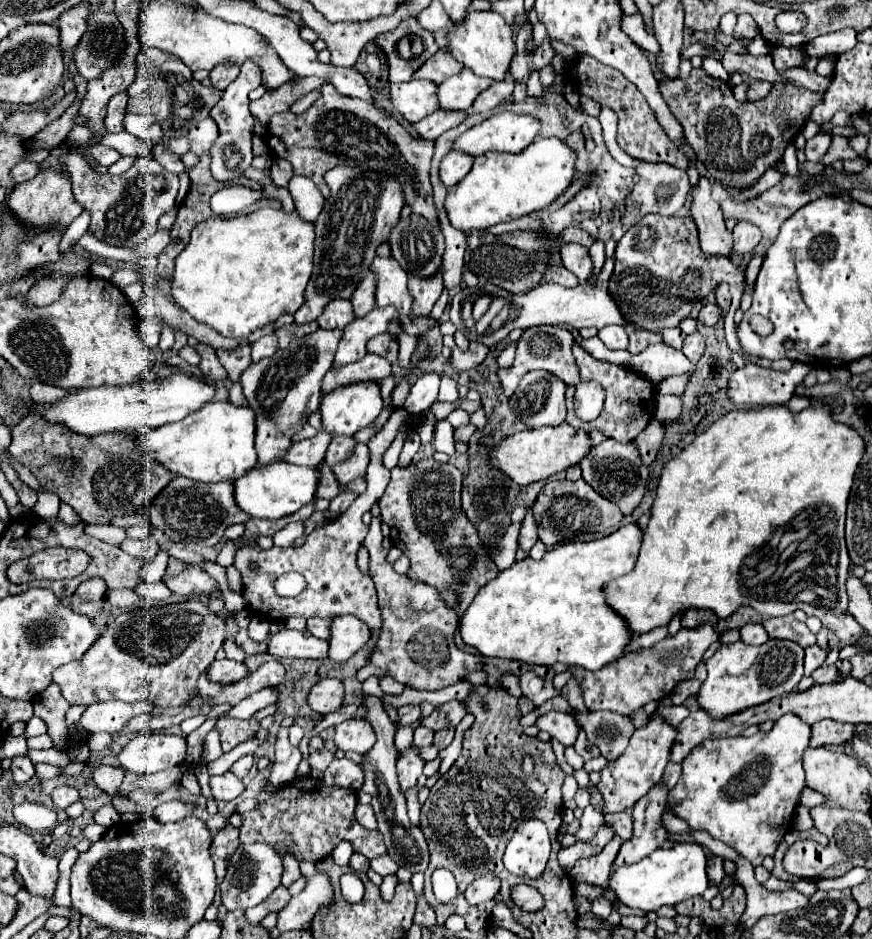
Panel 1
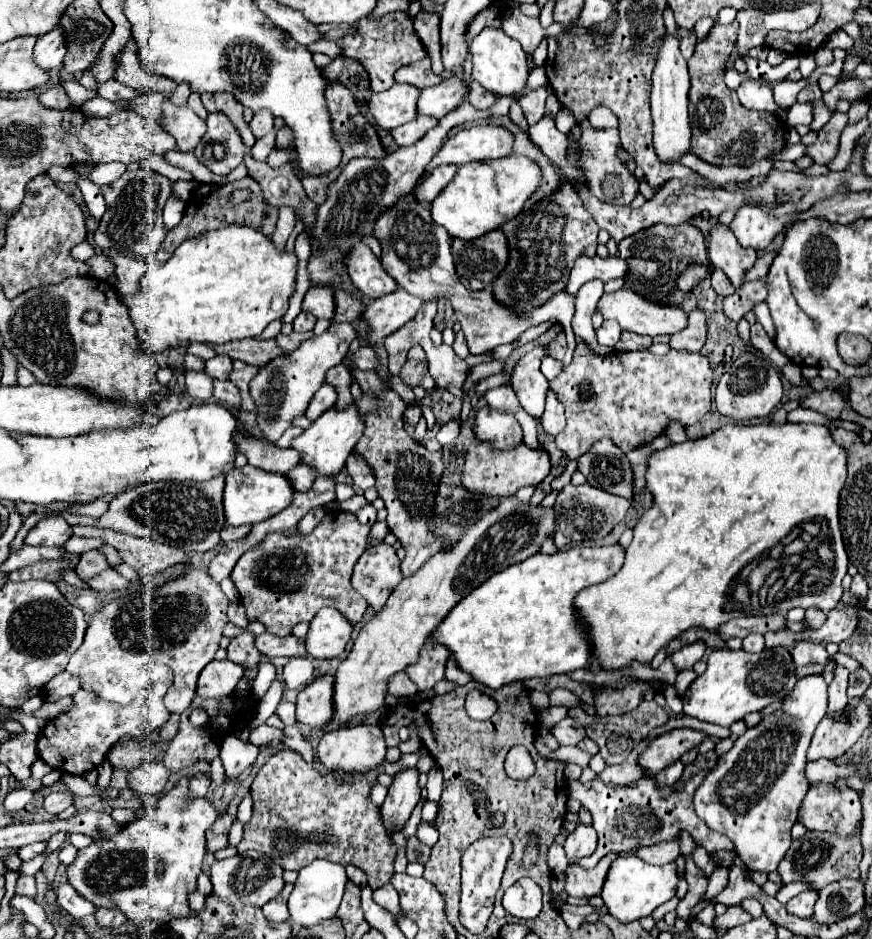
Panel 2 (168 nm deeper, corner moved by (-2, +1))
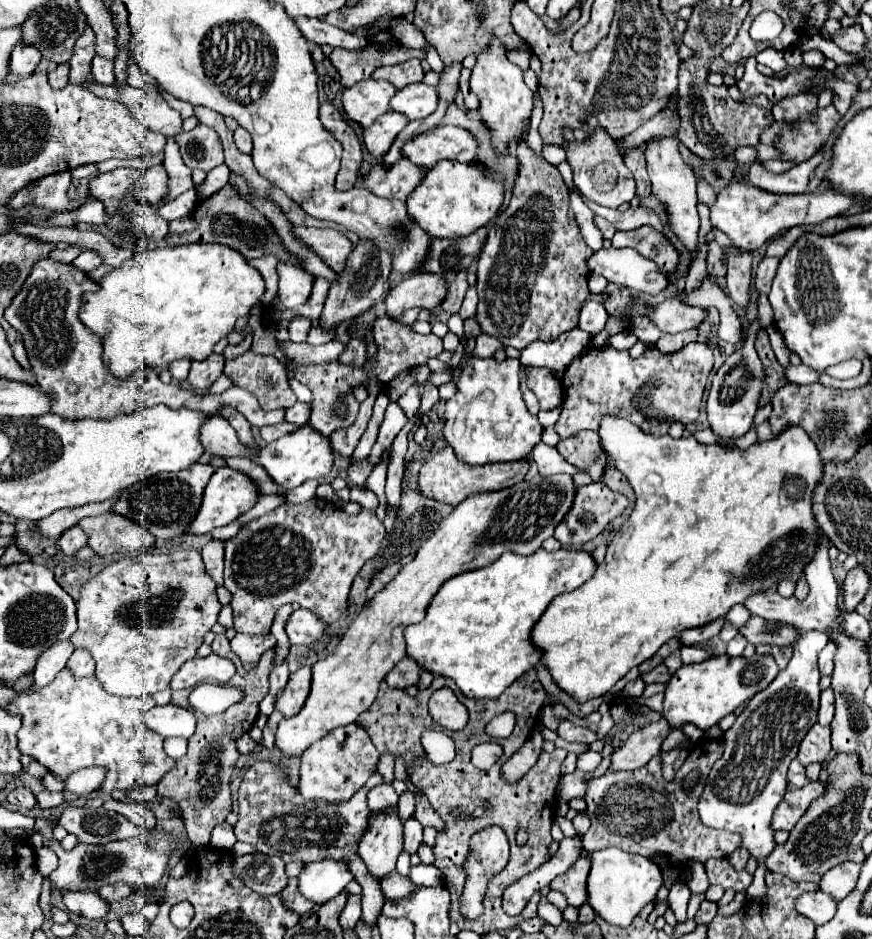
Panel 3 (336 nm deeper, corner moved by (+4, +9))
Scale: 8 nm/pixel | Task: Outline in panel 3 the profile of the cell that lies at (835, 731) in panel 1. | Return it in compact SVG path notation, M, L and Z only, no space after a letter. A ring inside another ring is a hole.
M819 722L811 726L807 736L799 746L799 760L803 766L811 762L823 762L831 752L831 726L821 726Z

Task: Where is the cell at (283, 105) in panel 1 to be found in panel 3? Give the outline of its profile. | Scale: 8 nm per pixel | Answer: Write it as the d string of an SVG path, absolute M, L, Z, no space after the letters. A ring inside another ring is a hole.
M241 126L235 130L235 144L237 144L237 148L241 152L251 152L253 150L253 138L251 138L251 134L245 128L241 128Z

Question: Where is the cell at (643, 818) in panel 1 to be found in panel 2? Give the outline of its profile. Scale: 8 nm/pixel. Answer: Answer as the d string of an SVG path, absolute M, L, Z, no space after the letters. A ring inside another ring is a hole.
M677 760L677 762L673 762L671 766L667 766L665 770L661 770L661 772L655 776L655 780L657 780L659 784L675 784L675 782L681 778L683 768L685 768L685 764L683 764L681 760Z

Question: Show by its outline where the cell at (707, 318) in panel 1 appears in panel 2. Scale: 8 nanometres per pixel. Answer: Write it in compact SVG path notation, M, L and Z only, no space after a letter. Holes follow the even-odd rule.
M753 280L745 282L741 290L725 298L725 314L739 322L747 312L753 310L755 304L763 302L767 298L767 282L765 280Z

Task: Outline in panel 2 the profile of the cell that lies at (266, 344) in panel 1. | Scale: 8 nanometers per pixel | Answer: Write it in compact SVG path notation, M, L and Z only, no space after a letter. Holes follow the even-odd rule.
M293 332L291 336L283 336L283 334L279 334L277 336L277 344L283 348L283 350L297 350L299 348L299 344L301 342L305 342L305 340L309 340L309 338L313 338L315 334L313 332Z

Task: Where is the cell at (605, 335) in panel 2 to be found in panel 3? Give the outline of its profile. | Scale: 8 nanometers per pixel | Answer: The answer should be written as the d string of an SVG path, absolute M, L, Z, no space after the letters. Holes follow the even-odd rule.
M589 300L589 302L581 308L579 328L585 330L585 332L589 332L591 336L593 336L593 334L599 334L599 332L605 328L607 318L609 318L609 314L607 314L605 306L603 306L601 302L597 302L597 300Z

